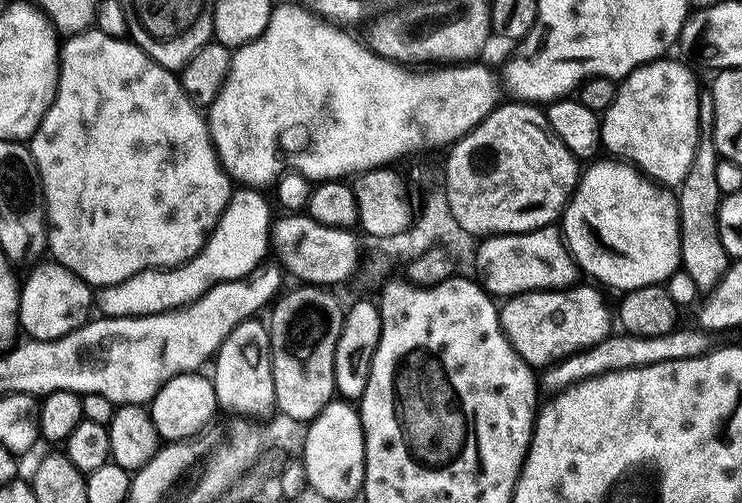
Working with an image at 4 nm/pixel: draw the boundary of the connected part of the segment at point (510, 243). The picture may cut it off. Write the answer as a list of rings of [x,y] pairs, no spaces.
[[[559,227],[536,228],[533,232],[505,232],[503,236],[481,239],[477,244],[480,245],[476,248],[475,275],[480,287],[493,298],[516,297],[523,292],[563,290],[577,283],[576,261],[568,252]]]

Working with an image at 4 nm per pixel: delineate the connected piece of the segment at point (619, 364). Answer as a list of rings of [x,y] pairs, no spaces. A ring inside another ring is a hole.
[[[676,328],[665,335],[655,335],[654,338],[630,335],[625,332],[610,334],[602,342],[595,344],[594,347],[576,352],[572,356],[564,357],[563,360],[549,365],[541,375],[541,387],[543,389],[545,387],[550,391],[550,394],[557,394],[575,384],[588,380],[590,377],[600,376],[602,373],[618,372],[622,369],[641,368],[643,365],[654,365],[658,362],[701,356],[704,352],[709,351],[709,337],[703,331],[694,330]]]

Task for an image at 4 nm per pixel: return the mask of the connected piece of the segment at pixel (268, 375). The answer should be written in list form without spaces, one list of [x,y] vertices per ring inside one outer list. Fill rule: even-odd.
[[[253,318],[234,326],[216,351],[214,365],[216,369],[210,372],[210,379],[216,391],[216,403],[221,409],[230,408],[236,414],[256,414],[252,412],[273,411],[276,395],[274,394],[274,370],[272,369],[272,335],[268,332],[268,325],[260,318]]]

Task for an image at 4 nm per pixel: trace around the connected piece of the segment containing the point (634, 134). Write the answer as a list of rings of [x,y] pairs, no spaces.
[[[669,58],[651,60],[650,63],[635,68],[631,75],[626,78],[626,82],[619,85],[614,102],[610,102],[610,106],[603,112],[600,121],[600,142],[603,151],[612,158],[626,158],[628,164],[639,169],[639,171],[647,176],[649,180],[659,182],[664,186],[675,185],[677,182],[683,180],[684,174],[690,170],[693,151],[696,149],[698,142],[700,141],[700,93],[702,91],[701,85],[698,86],[692,84],[692,72],[690,69],[683,68],[683,66],[676,60],[668,59]]]

